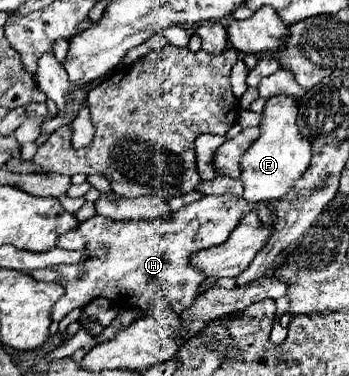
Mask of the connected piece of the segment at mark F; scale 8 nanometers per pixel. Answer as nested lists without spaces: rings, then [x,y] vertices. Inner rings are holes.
[[[272,96],[266,100],[260,136],[240,158],[240,182],[244,186],[246,202],[268,202],[282,198],[294,180],[298,180],[310,166],[310,140],[304,138],[296,128],[298,100],[294,96]]]

